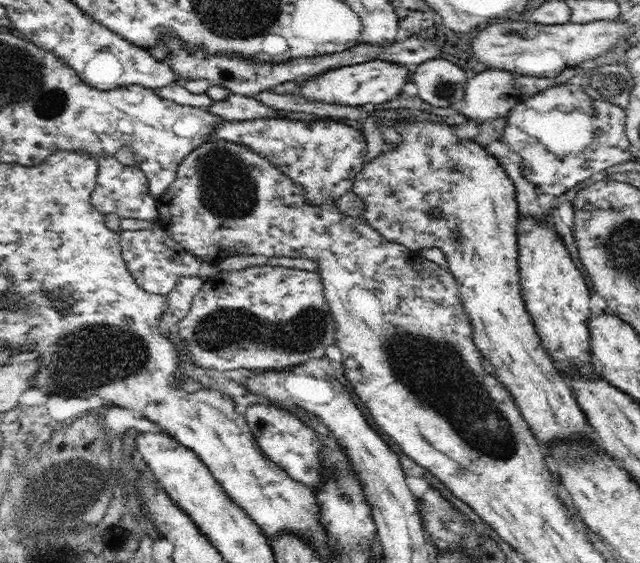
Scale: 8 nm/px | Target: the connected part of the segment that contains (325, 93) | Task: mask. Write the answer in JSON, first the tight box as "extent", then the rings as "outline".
{"extent":[298,59,409,106],"outline":[[[371,59],[365,63],[335,68],[325,74],[309,78],[300,87],[298,96],[307,101],[322,101],[328,104],[341,106],[373,106],[382,104],[397,97],[403,86],[408,82],[409,68],[391,61]]]}

